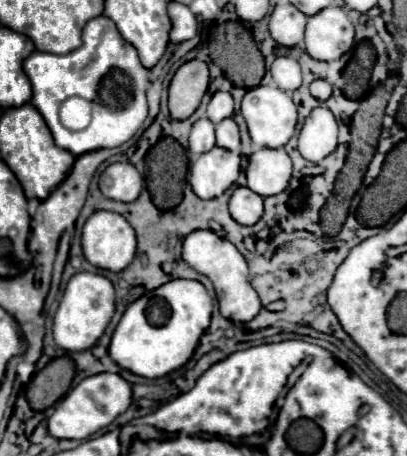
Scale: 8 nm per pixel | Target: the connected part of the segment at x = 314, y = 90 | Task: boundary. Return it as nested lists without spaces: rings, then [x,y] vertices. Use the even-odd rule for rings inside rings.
[[[313,80],[309,88],[311,88],[311,94],[313,94],[319,102],[325,102],[325,100],[331,96],[331,92],[333,92],[333,86],[331,86],[327,80]]]

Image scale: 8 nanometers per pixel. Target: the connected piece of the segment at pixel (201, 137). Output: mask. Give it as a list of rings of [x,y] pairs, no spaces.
[[[199,118],[189,134],[189,152],[203,154],[215,146],[215,124],[207,118]]]

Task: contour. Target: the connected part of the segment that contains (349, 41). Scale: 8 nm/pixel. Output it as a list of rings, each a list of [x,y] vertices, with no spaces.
[[[339,6],[313,14],[305,30],[305,50],[315,60],[337,60],[355,44],[353,22]]]

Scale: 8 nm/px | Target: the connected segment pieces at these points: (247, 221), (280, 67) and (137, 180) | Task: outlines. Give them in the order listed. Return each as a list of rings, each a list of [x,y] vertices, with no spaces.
[[[235,188],[229,200],[229,214],[243,226],[255,224],[263,216],[263,198],[249,188]]]
[[[289,56],[275,58],[275,62],[271,64],[271,74],[275,84],[285,92],[293,92],[301,86],[301,68],[295,58]]]
[[[129,162],[109,164],[99,176],[99,190],[105,198],[131,202],[139,196],[143,188],[143,178],[137,168]]]

